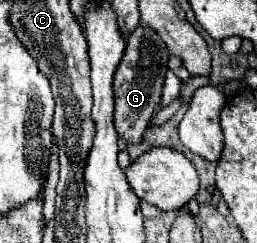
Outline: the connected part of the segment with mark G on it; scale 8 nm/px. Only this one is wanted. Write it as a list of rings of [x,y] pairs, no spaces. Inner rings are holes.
[[[137,27],[127,37],[125,55],[115,71],[113,79],[113,95],[115,95],[115,129],[119,131],[119,139],[125,139],[129,145],[139,145],[143,133],[147,131],[153,113],[161,101],[161,87],[167,73],[169,51],[159,39],[159,35],[149,27]]]

